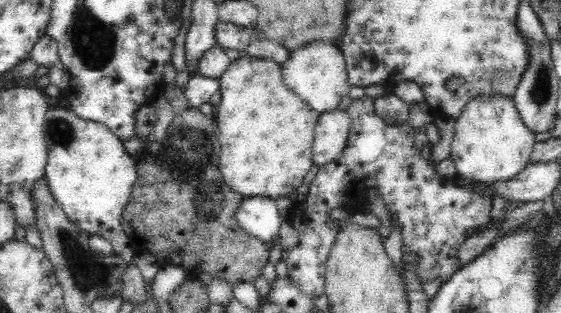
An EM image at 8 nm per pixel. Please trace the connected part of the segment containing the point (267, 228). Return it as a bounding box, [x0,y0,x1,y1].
[237,196,281,242]

